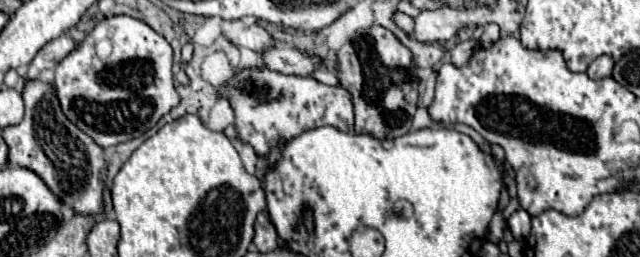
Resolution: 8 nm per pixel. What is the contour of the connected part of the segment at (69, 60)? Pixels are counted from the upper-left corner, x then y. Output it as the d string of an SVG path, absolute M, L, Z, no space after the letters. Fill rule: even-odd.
M112 16L96 24L96 28L56 66L56 94L64 114L86 132L98 146L116 146L142 136L158 124L158 120L180 104L180 96L172 76L174 52L164 36L154 32L146 22L130 16Z

